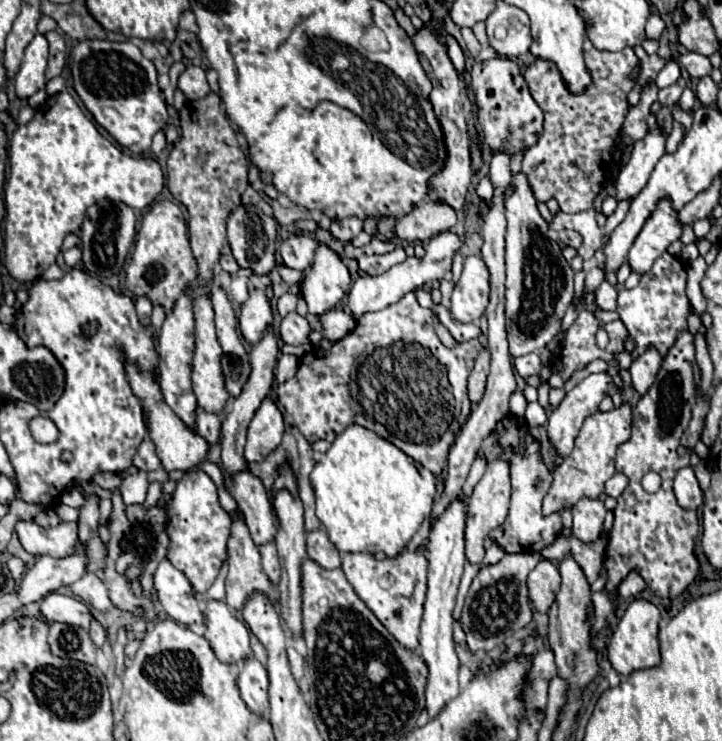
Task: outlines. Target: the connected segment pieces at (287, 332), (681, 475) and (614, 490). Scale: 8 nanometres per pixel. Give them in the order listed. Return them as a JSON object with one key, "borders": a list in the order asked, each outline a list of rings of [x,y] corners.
{"borders":[[[[290,312],[288,316],[282,318],[280,338],[286,344],[304,344],[308,342],[308,334],[310,334],[310,326],[306,318],[302,318],[298,312]]],[[[692,466],[682,468],[674,478],[674,496],[682,508],[696,510],[702,506],[702,490]]],[[[616,472],[616,474],[606,482],[606,494],[608,494],[608,496],[618,498],[618,496],[624,492],[626,484],[628,484],[626,476],[624,476],[624,474],[620,474],[620,472]]]]}

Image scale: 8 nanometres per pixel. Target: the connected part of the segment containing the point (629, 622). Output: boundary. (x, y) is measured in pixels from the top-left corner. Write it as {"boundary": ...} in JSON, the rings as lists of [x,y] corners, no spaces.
{"boundary":[[[634,600],[622,620],[618,622],[618,628],[614,630],[610,644],[608,644],[608,660],[612,662],[614,670],[622,676],[630,676],[634,670],[654,668],[660,662],[660,646],[658,646],[658,620],[660,612],[654,604],[646,600]]]}

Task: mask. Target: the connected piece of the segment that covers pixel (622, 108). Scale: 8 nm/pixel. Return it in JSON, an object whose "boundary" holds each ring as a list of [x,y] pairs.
{"boundary":[[[588,40],[584,44],[584,56],[592,74],[592,84],[580,96],[568,92],[552,62],[536,60],[524,72],[530,94],[544,112],[544,134],[538,144],[524,154],[522,174],[526,174],[536,200],[546,202],[548,198],[556,198],[564,212],[582,212],[592,208],[594,196],[612,172],[614,138],[622,130],[622,122],[628,114],[626,96],[634,86],[634,80],[628,76],[638,64],[632,48],[604,52],[594,48]]]}

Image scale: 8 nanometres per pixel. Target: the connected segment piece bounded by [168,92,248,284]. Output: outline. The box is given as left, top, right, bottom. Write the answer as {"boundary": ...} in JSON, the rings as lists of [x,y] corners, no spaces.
{"boundary":[[[218,94],[186,102],[180,110],[182,136],[168,156],[168,190],[188,210],[188,236],[194,258],[198,260],[198,278],[202,284],[212,280],[214,264],[226,242],[226,218],[240,204],[248,186],[248,160],[238,146],[226,114],[220,110]]]}

